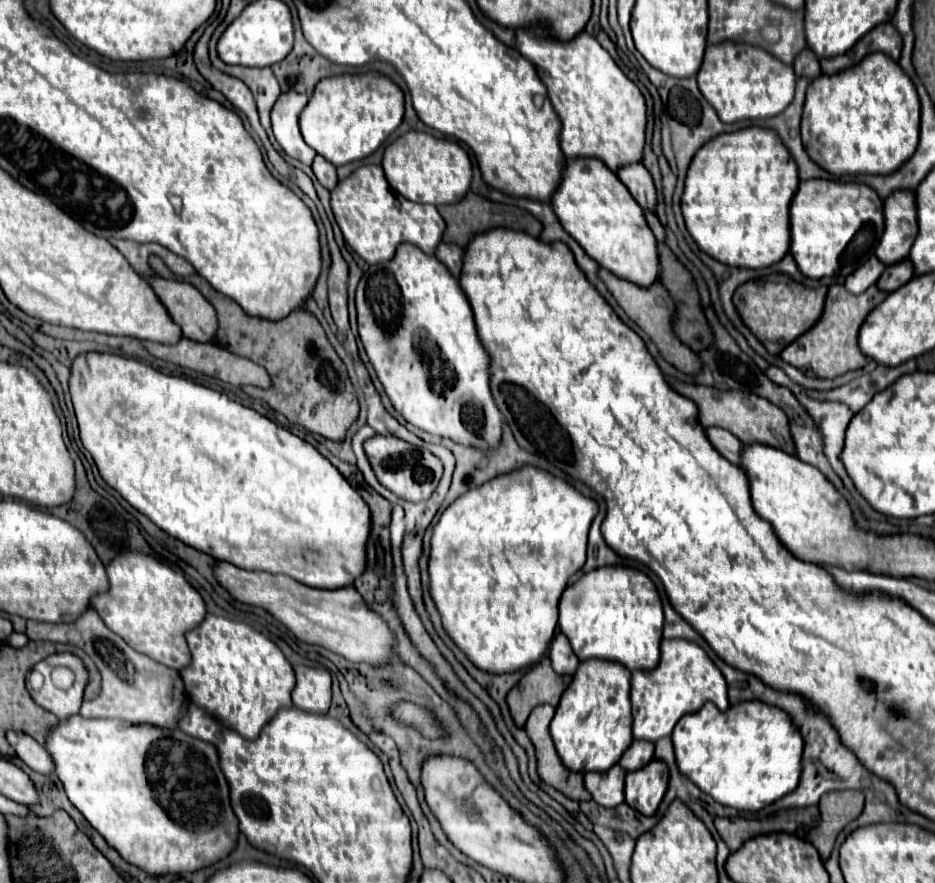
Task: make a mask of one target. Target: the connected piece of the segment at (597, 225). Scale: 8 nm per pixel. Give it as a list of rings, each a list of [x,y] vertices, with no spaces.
[[[567,160],[563,180],[551,200],[563,228],[585,248],[585,252],[615,276],[627,278],[643,288],[659,282],[657,240],[643,216],[643,210],[627,186],[601,160]]]

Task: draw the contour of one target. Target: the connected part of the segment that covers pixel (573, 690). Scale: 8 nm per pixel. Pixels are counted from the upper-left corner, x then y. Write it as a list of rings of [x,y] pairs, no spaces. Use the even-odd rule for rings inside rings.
[[[599,658],[579,664],[573,682],[561,696],[549,728],[563,764],[573,768],[573,772],[605,772],[619,762],[621,754],[633,742],[629,680],[631,672],[623,668],[623,664]]]

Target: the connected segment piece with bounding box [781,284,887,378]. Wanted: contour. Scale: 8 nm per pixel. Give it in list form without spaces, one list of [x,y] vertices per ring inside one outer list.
[[[833,284],[827,292],[827,302],[823,316],[819,322],[807,330],[803,336],[799,336],[795,342],[791,342],[783,352],[781,358],[797,368],[803,368],[803,372],[813,374],[813,376],[823,376],[823,378],[835,378],[843,372],[861,368],[869,362],[869,358],[859,350],[859,328],[867,314],[885,300],[887,292],[879,290],[877,284],[861,292],[859,296],[851,294],[843,284]]]

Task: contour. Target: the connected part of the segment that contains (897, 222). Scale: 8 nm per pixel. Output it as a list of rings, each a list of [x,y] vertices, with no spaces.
[[[895,190],[885,200],[885,234],[875,254],[883,264],[895,264],[895,260],[907,258],[911,244],[915,242],[917,216],[915,216],[915,192]]]

